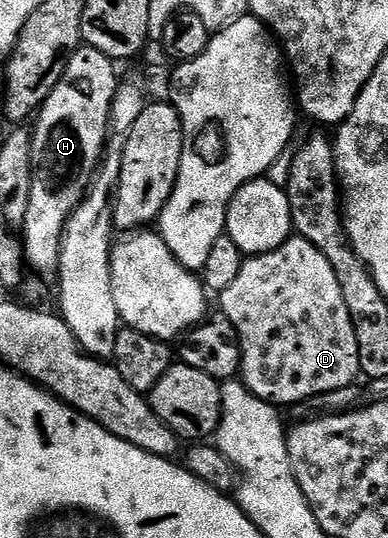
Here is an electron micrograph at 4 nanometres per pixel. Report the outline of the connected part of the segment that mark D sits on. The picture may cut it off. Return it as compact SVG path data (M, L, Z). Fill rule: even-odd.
M292 237L276 250L264 255L252 255L244 258L241 265L241 273L237 273L237 278L233 280L233 285L225 289L225 293L218 296L217 303L223 306L222 318L232 327L235 335L239 339L239 352L241 353L241 381L257 397L261 397L266 403L273 403L283 409L290 409L297 403L303 403L306 399L312 399L325 393L333 393L337 389L345 389L356 382L355 378L360 378L359 369L359 346L355 336L355 327L351 324L351 314L349 313L345 301L341 297L341 287L333 269L325 257L313 244L298 237Z

